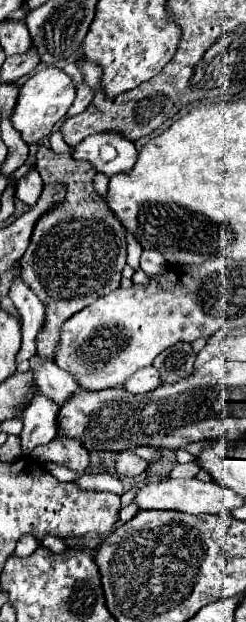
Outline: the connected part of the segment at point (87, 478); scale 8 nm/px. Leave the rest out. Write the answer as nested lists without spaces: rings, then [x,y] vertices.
[[[103,473],[103,475],[83,475],[81,479],[75,481],[75,485],[83,491],[104,491],[109,493],[123,493],[123,485],[117,477]]]

